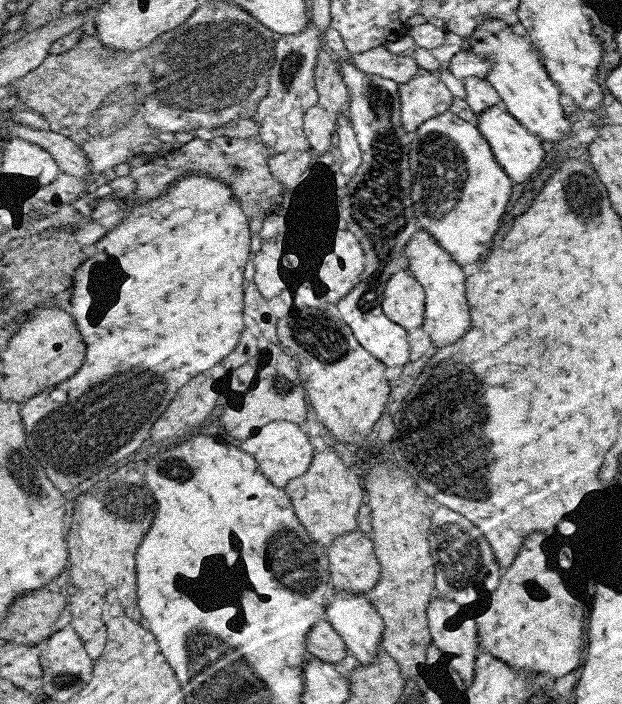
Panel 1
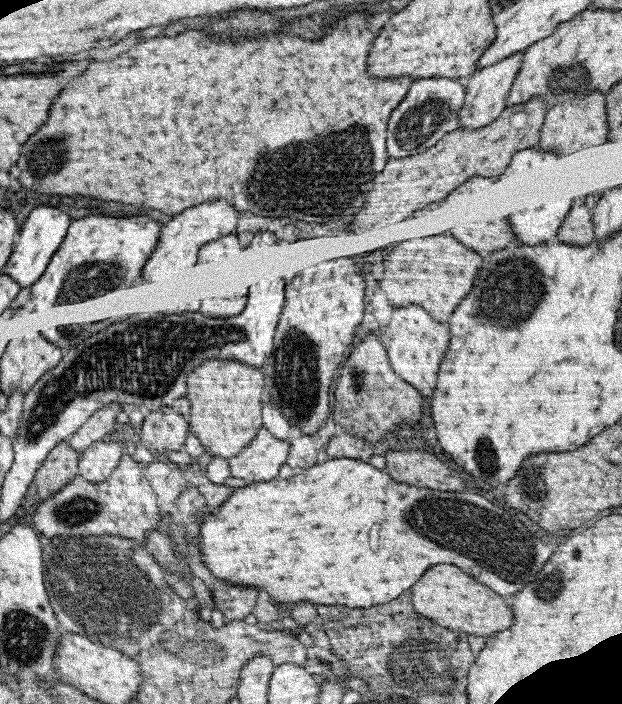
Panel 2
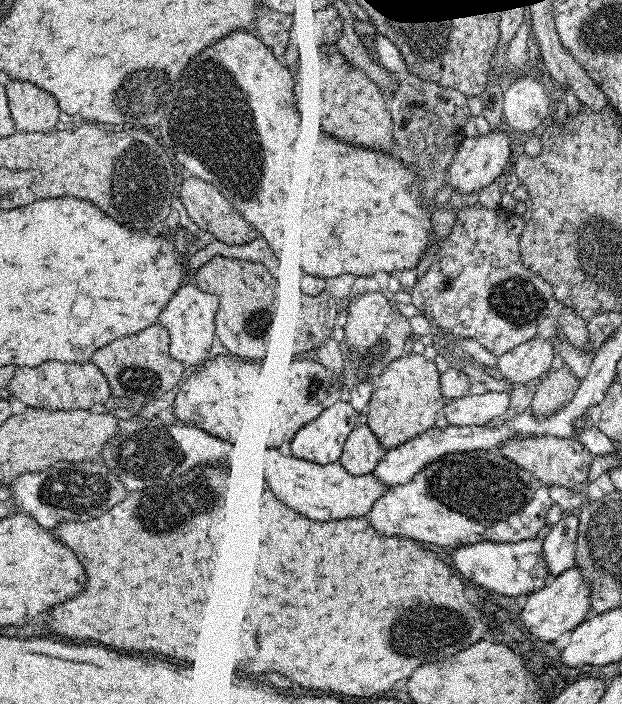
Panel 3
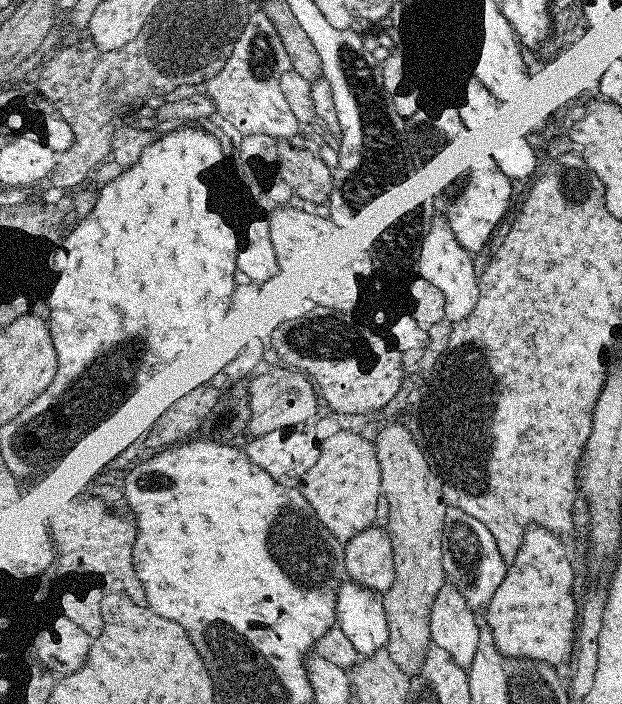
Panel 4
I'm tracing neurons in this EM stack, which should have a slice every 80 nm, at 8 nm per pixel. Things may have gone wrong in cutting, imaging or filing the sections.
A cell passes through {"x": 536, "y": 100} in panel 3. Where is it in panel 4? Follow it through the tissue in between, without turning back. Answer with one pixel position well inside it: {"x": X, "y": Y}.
{"x": 23, "y": 162}

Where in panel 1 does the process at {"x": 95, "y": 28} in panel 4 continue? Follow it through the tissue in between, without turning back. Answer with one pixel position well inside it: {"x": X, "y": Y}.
{"x": 130, "y": 21}

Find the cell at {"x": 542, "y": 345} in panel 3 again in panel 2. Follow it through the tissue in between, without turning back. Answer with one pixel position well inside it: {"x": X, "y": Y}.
{"x": 96, "y": 462}

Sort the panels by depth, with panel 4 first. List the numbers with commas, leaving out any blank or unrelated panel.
4, 2, 1, 3

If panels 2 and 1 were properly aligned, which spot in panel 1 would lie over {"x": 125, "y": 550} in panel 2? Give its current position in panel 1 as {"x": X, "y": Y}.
{"x": 240, "y": 103}

